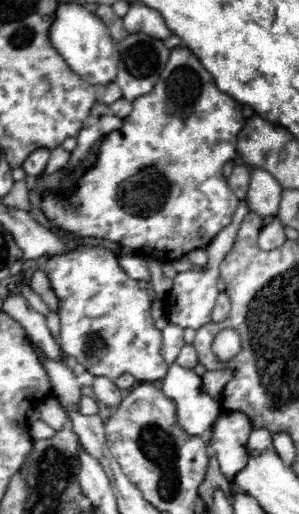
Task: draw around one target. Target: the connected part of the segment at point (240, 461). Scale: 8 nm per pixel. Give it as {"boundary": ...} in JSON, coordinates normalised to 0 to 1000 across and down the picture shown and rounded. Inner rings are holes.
{"boundary":[[[739,802],[699,844],[699,868],[719,879],[746,926],[773,942],[773,926],[826,903],[826,856],[839,821],[813,802]]]}

